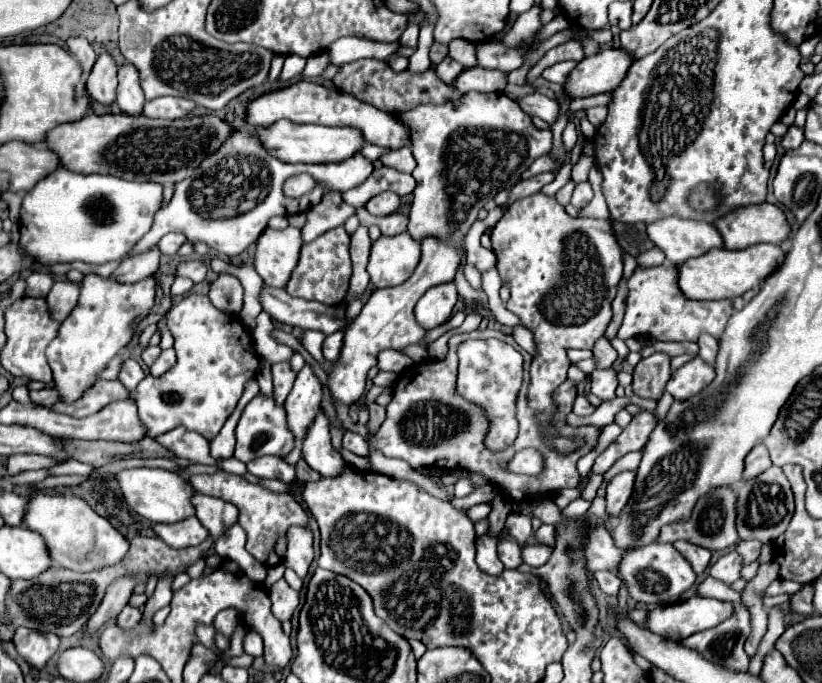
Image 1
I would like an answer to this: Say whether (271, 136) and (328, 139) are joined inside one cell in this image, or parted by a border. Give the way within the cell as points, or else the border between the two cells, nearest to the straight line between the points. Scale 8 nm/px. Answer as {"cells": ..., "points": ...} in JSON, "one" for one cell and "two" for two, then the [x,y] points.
{"cells":"one","points":[[313,145]]}

